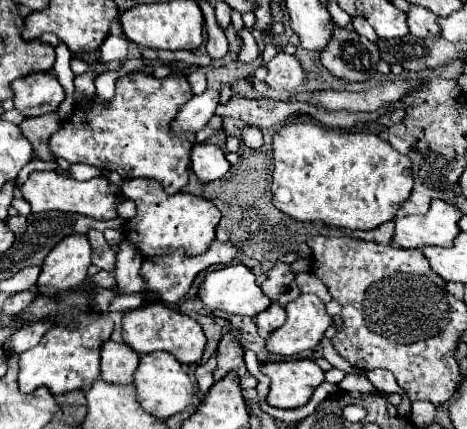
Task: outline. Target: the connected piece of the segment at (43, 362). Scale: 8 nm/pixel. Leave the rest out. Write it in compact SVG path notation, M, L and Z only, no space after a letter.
M90 312L78 320L78 330L66 330L64 326L50 328L42 340L20 354L18 384L24 394L46 386L52 394L64 394L72 390L88 388L100 376L100 346L112 334L112 320L102 312Z

